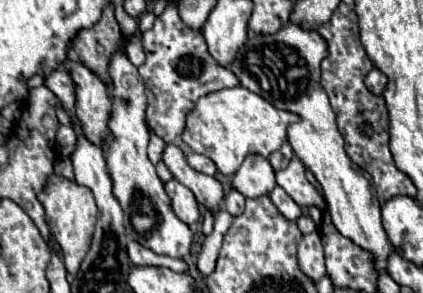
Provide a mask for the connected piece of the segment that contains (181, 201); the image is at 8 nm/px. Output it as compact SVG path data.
M170 179L168 183L164 183L164 189L172 201L172 209L174 213L188 223L190 227L196 225L200 213L198 213L198 205L196 205L196 197L192 197L192 191L184 185L180 185L176 179Z

